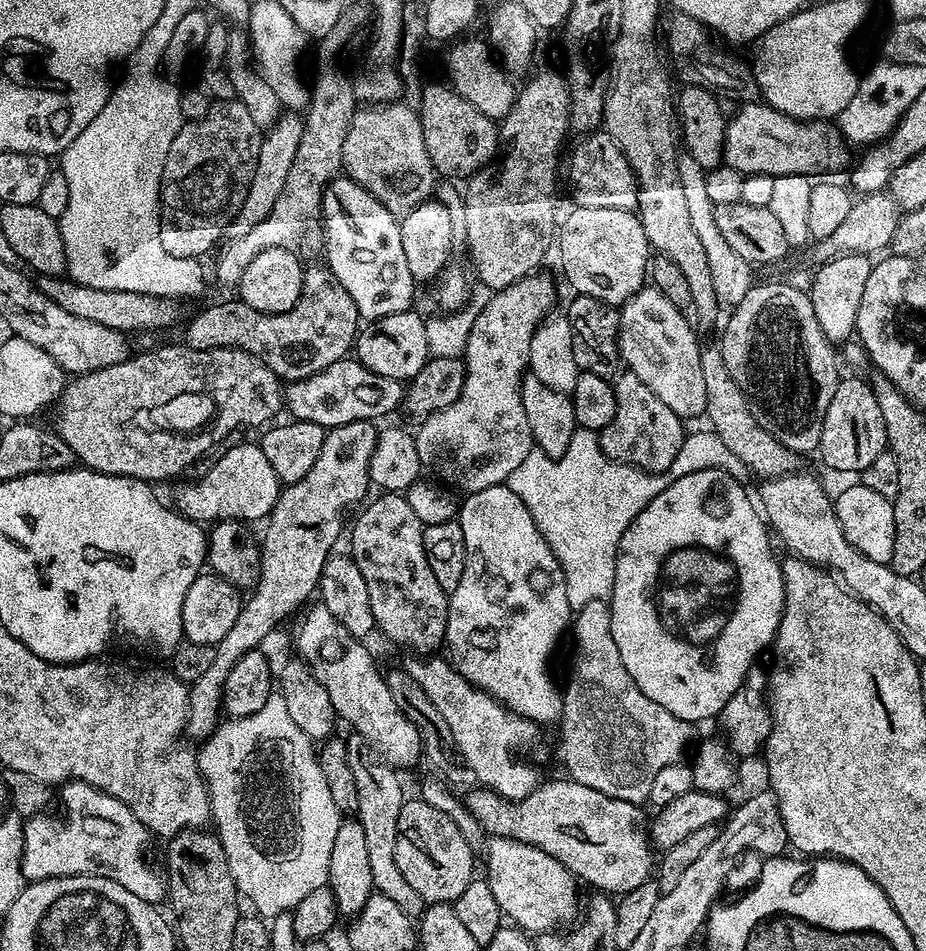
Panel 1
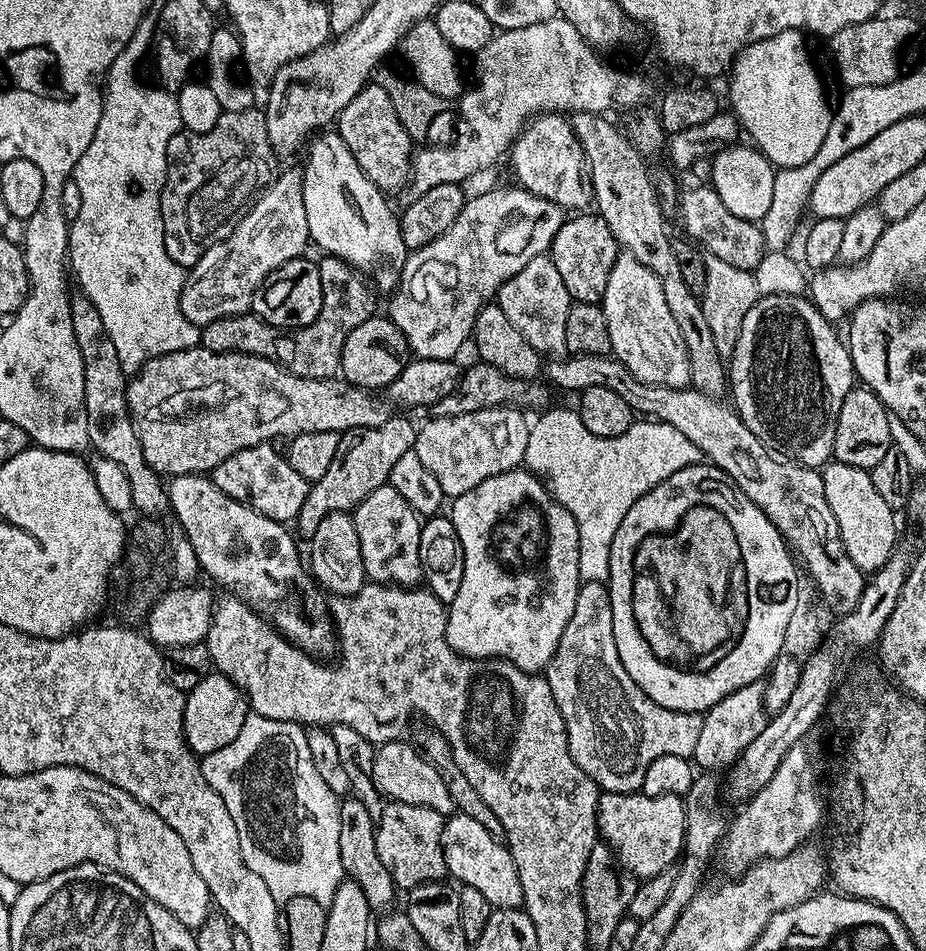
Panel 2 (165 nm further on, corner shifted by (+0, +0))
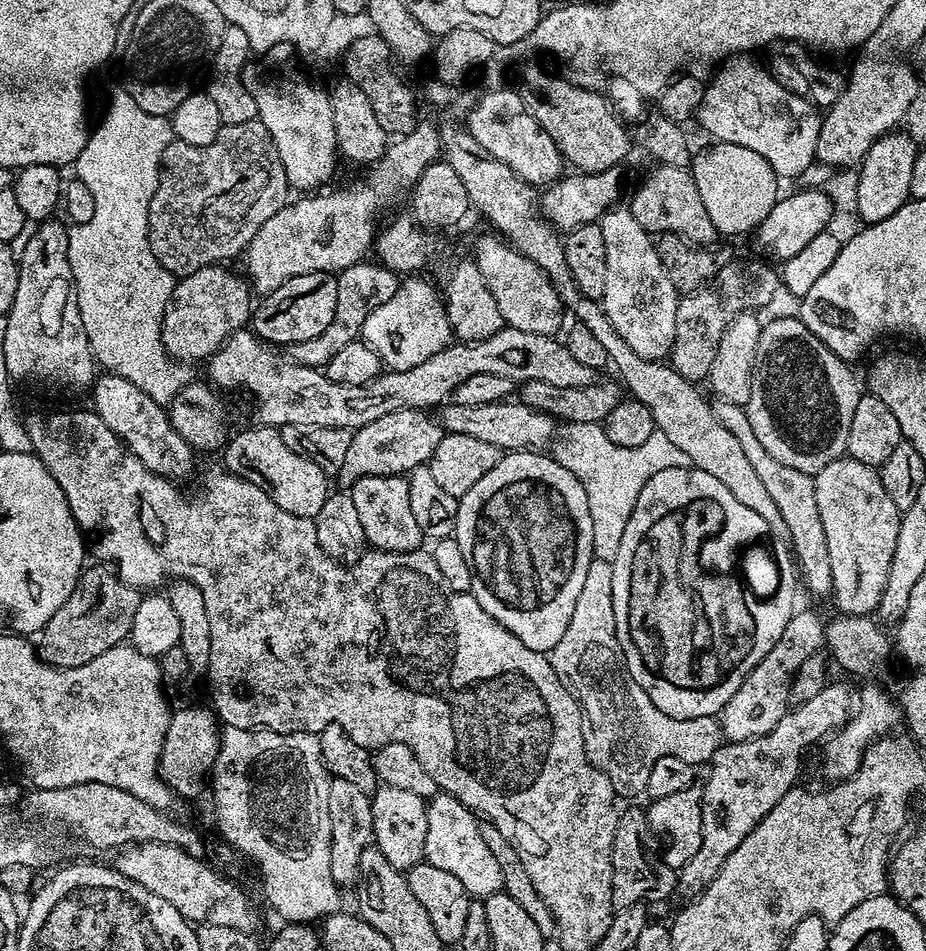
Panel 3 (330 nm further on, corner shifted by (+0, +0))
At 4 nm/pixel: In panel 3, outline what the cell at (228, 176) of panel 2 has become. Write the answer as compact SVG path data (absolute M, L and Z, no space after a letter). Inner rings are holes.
M259 118L241 124L225 124L209 145L196 146L173 139L160 159L160 181L148 211L148 237L154 258L177 278L194 274L212 264L232 262L247 249L249 242L278 210L289 203L290 185L286 166L278 158L278 146L270 138L270 130Z

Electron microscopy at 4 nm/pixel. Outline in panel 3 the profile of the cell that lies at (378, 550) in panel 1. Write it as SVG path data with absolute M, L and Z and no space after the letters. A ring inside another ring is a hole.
M363 476L350 485L350 495L362 521L368 544L378 552L414 552L425 536L410 508L410 486L404 476Z

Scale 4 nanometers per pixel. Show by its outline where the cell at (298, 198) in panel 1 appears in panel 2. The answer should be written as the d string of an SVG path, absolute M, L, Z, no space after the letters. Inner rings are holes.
M299 167L288 168L283 172L284 169L264 189L264 193L256 199L246 218L238 222L231 234L222 242L210 246L210 250L206 250L206 254L202 254L202 258L198 258L198 262L187 269L180 295L180 309L191 324L203 326L218 318L245 315L252 307L252 299L259 290L260 283L274 270L278 270L278 266L301 259L307 253L304 251L310 248L310 237L306 222L306 202L302 202L304 173Z

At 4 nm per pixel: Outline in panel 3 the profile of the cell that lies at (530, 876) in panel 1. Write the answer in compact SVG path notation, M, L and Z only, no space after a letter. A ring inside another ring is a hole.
M439 791L432 799L427 801L428 813L426 814L426 850L424 860L430 866L438 866L438 870L447 870L454 874L458 882L468 891L469 897L485 898L494 895L503 889L502 870L494 859L494 853L486 846L482 839L480 825L471 808L466 807L461 800L454 798L449 792Z

